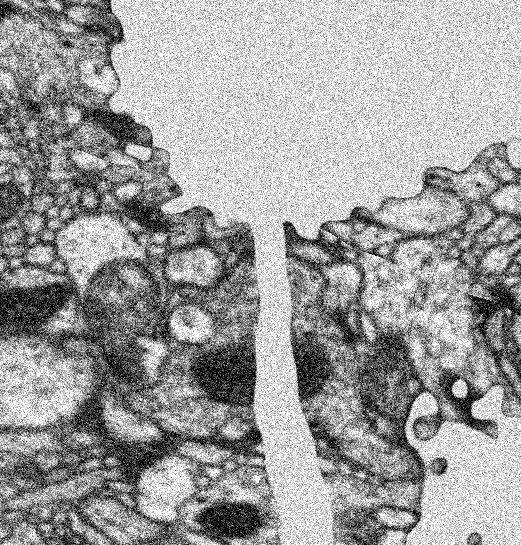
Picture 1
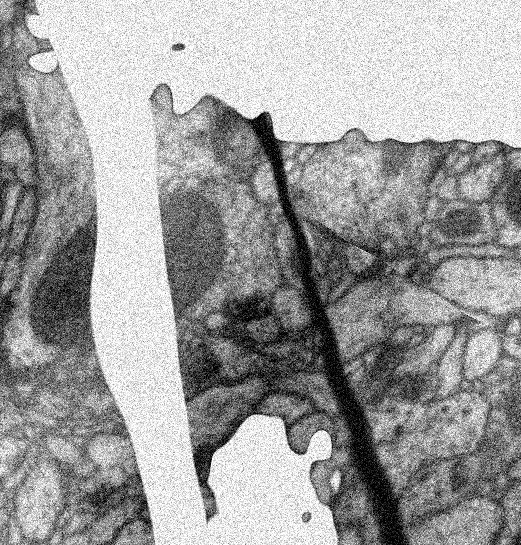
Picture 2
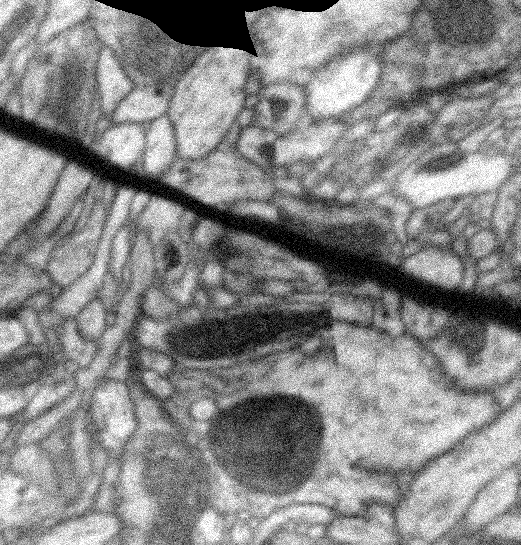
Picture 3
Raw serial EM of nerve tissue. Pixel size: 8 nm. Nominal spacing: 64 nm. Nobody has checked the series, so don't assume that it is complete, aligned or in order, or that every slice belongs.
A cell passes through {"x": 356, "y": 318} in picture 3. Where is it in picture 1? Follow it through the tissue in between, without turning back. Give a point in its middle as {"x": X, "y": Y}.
{"x": 196, "y": 265}

